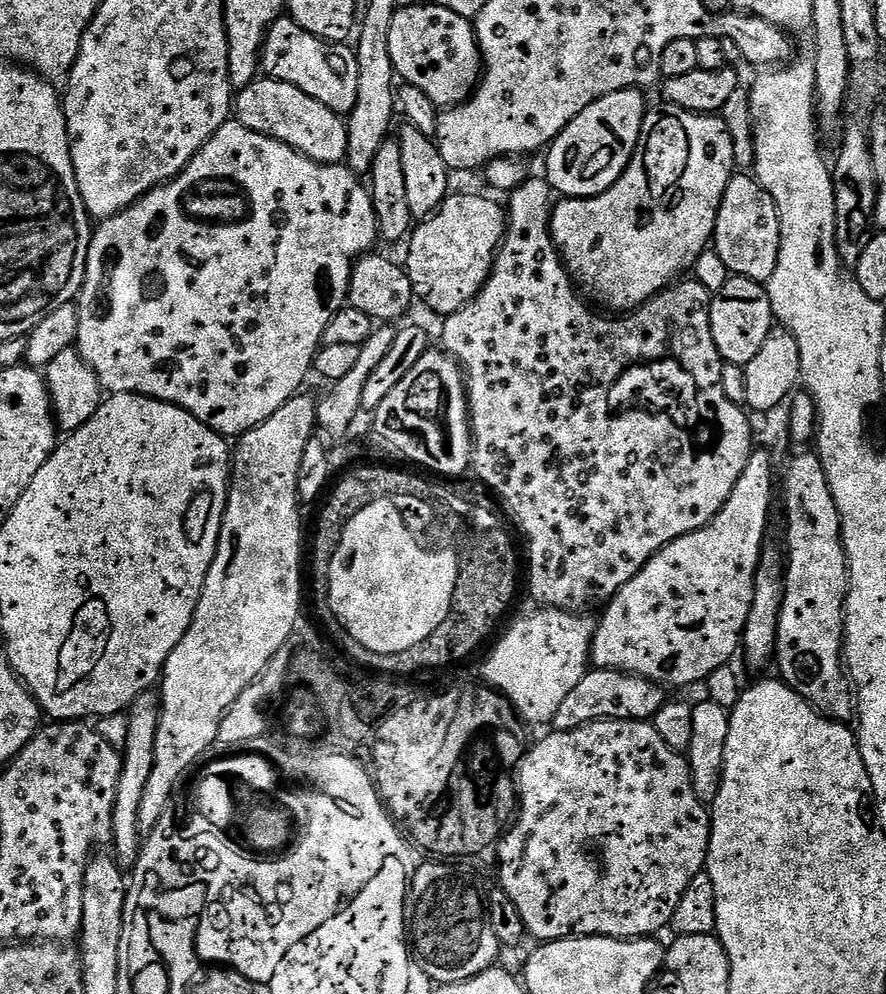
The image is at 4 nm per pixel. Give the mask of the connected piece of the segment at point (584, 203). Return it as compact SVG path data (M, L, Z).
M660 102L657 108L649 107L644 114L640 141L636 147L636 152L626 166L624 173L618 178L618 182L614 182L614 186L610 186L610 190L606 190L600 196L564 198L553 207L552 237L556 243L557 250L560 252L560 258L564 262L564 267L568 269L569 276L597 305L599 305L598 303L605 304L606 307L613 308L613 310L608 309L613 313L627 314L641 308L647 300L651 300L653 296L657 296L665 288L677 283L687 273L684 272L687 268L688 271L695 269L696 259L703 252L709 251L710 245L713 243L715 222L718 218L719 207L722 205L724 191L736 171L734 142L726 122L719 115L706 112L691 112L667 102Z

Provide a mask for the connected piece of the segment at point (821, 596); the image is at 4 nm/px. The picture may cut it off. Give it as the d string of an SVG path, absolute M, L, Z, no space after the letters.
M815 451L800 452L782 472L784 516L788 519L784 601L778 618L774 664L780 667L779 679L794 689L810 707L831 720L851 721L857 711L854 685L844 662L844 604L848 601L848 556L844 553L844 539L840 537L840 515L830 494L830 482Z

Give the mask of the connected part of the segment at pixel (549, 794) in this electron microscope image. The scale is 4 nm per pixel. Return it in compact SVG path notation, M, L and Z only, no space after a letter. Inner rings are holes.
M595 720L592 724L584 724L581 728L575 728L569 732L552 730L549 733L549 736L542 737L533 748L531 745L527 749L528 757L524 759L524 820L520 820L520 828L516 828L516 832L512 832L512 836L508 836L508 844L505 844L504 849L498 854L498 865L500 864L499 887L504 889L504 893L510 898L510 902L514 902L514 906L518 906L518 914L522 914L525 933L534 935L541 942L571 940L574 936L605 936L606 938L618 938L619 940L655 937L660 934L656 932L665 931L669 927L678 907L678 902L682 899L682 894L685 893L690 882L694 881L695 876L705 871L708 863L708 843L712 837L712 818L709 809L694 794L692 769L688 767L687 759L681 753L670 750L670 746L666 746L666 742L662 742L658 730L654 730L654 726L646 720Z

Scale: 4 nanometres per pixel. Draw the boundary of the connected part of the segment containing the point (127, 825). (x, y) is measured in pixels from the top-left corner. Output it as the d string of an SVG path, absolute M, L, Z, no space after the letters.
M149 690L140 695L127 709L128 729L124 732L122 743L122 774L118 774L118 794L114 802L114 818L112 819L111 843L116 844L115 855L124 866L135 865L140 857L142 833L138 826L138 806L142 806L142 794L146 790L146 782L150 782L150 770L154 770L154 742L158 738L158 722L160 721L160 697Z

